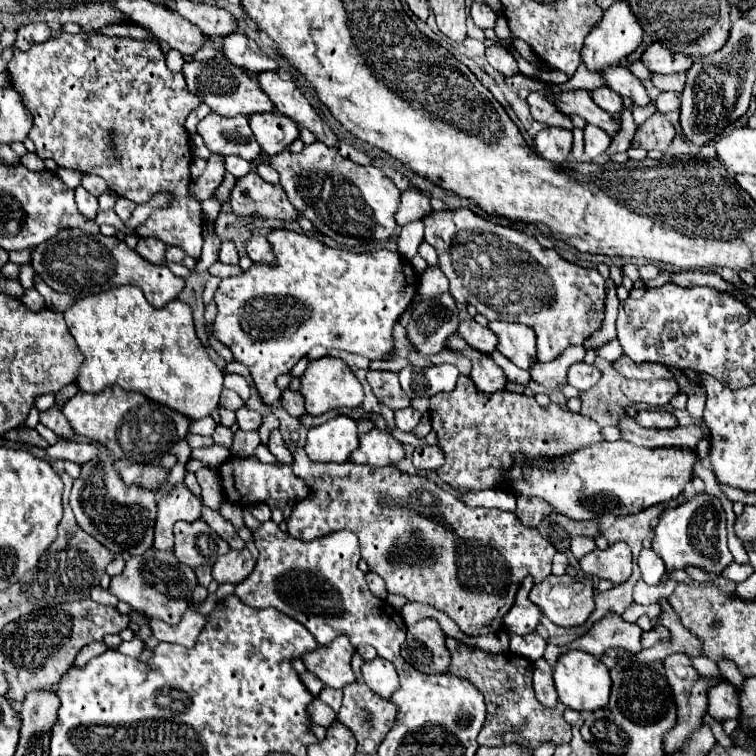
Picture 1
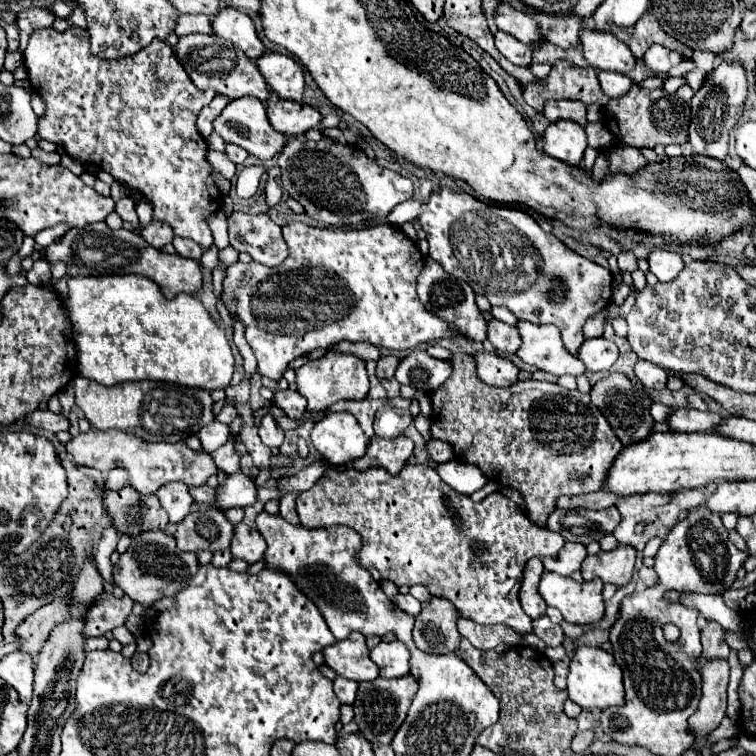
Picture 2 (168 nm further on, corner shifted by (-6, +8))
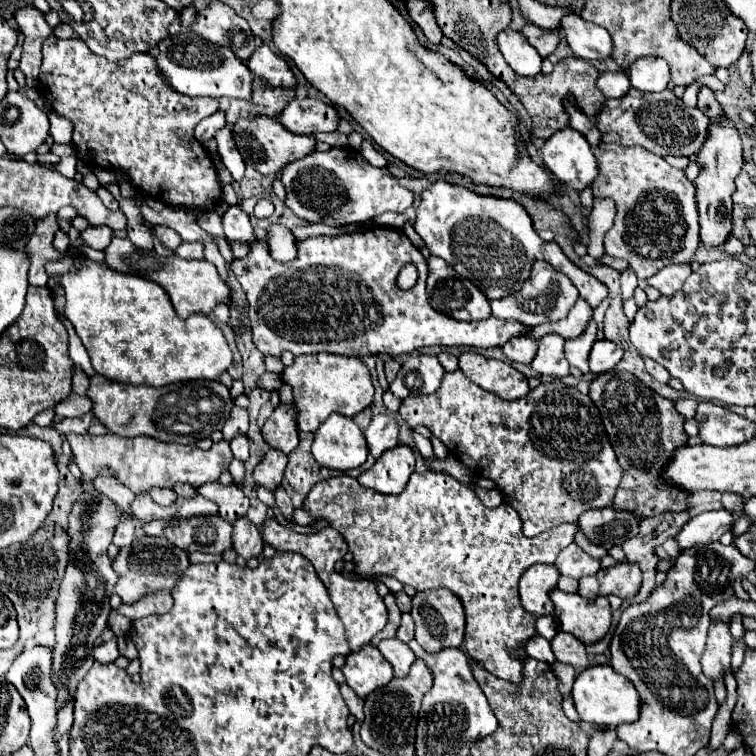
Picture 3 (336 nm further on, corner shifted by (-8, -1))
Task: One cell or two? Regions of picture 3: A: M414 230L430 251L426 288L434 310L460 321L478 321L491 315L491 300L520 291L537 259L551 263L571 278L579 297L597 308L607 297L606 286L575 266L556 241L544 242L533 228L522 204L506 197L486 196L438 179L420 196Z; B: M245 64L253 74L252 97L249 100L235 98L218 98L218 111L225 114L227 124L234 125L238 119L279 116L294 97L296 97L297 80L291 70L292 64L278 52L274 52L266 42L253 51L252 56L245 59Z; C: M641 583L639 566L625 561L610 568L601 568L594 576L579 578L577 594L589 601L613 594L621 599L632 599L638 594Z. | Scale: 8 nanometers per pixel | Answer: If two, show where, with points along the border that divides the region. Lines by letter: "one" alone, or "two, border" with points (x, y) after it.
A: two, border (431, 255), (441, 257), (458, 274), (467, 277), (490, 300)
B: two, border (253, 76), (258, 75), (269, 85), (294, 87)
C: one

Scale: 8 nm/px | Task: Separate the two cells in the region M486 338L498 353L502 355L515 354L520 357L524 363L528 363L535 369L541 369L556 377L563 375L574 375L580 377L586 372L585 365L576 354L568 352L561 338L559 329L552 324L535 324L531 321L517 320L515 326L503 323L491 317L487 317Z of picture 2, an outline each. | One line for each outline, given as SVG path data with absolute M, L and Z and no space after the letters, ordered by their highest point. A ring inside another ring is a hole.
M487 317L486 338L502 355L516 354L522 343L517 327L491 317Z
M517 320L515 327L522 339L515 355L524 363L556 377L574 375L576 378L586 372L581 359L568 352L564 346L559 329L555 325Z

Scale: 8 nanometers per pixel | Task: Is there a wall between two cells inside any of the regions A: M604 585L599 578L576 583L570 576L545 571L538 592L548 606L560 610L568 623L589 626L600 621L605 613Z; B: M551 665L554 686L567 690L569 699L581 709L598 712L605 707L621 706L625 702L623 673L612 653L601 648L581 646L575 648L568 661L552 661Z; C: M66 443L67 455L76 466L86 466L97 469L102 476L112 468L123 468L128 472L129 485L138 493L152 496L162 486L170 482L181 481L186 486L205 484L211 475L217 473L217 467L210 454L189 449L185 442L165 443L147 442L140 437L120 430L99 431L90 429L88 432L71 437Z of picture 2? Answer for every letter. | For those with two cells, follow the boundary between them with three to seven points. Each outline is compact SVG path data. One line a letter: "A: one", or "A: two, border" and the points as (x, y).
A: one
B: two, border (568, 661), (567, 675), (567, 689)
C: one

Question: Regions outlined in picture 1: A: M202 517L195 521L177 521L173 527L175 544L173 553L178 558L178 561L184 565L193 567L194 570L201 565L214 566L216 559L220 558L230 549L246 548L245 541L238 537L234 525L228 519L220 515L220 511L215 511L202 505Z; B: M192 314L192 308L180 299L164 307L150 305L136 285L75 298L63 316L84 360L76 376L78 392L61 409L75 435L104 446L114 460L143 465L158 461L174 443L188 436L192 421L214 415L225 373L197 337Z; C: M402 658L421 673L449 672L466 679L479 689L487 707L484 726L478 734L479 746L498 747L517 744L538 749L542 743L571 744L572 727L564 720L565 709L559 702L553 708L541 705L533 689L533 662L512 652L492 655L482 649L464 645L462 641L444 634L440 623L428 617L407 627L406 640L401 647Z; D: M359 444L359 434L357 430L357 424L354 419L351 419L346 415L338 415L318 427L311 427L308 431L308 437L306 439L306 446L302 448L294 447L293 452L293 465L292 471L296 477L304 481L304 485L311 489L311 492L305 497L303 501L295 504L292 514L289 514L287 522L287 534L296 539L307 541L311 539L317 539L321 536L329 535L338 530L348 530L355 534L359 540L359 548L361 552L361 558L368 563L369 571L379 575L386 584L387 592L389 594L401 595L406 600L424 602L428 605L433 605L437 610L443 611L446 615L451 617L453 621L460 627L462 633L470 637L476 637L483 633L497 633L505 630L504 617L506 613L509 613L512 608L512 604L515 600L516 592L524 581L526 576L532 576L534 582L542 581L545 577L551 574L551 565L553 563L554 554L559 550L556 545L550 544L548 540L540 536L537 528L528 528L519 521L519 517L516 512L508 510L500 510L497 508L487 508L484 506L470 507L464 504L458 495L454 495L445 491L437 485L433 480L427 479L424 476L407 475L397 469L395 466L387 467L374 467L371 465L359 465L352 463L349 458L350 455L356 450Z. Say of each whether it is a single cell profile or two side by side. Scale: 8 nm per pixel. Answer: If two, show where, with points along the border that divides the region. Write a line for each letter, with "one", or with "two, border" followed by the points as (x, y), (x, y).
A: two, border (201, 517), (216, 532), (231, 547)
B: two, border (78, 390), (98, 392), (106, 386), (118, 384), (174, 408), (192, 420)
C: two, border (446, 635), (444, 644), (450, 656), (449, 671)
D: two, border (304, 449), (307, 456), (314, 461), (338, 463), (348, 460)

